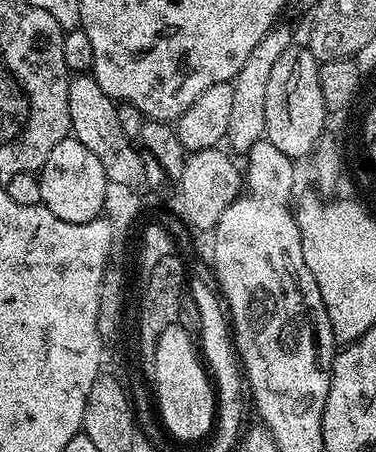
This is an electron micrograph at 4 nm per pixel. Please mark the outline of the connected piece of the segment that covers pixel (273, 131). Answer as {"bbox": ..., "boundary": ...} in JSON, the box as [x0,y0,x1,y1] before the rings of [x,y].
{"bbox":[264,46,322,158],"boundary":[[[291,46],[276,58],[276,66],[272,66],[272,74],[268,77],[268,98],[264,101],[265,139],[288,157],[299,158],[310,144],[314,144],[314,136],[318,136],[318,124],[322,124],[322,96],[318,96],[320,86],[321,78],[317,76],[316,61],[309,47]]]}

